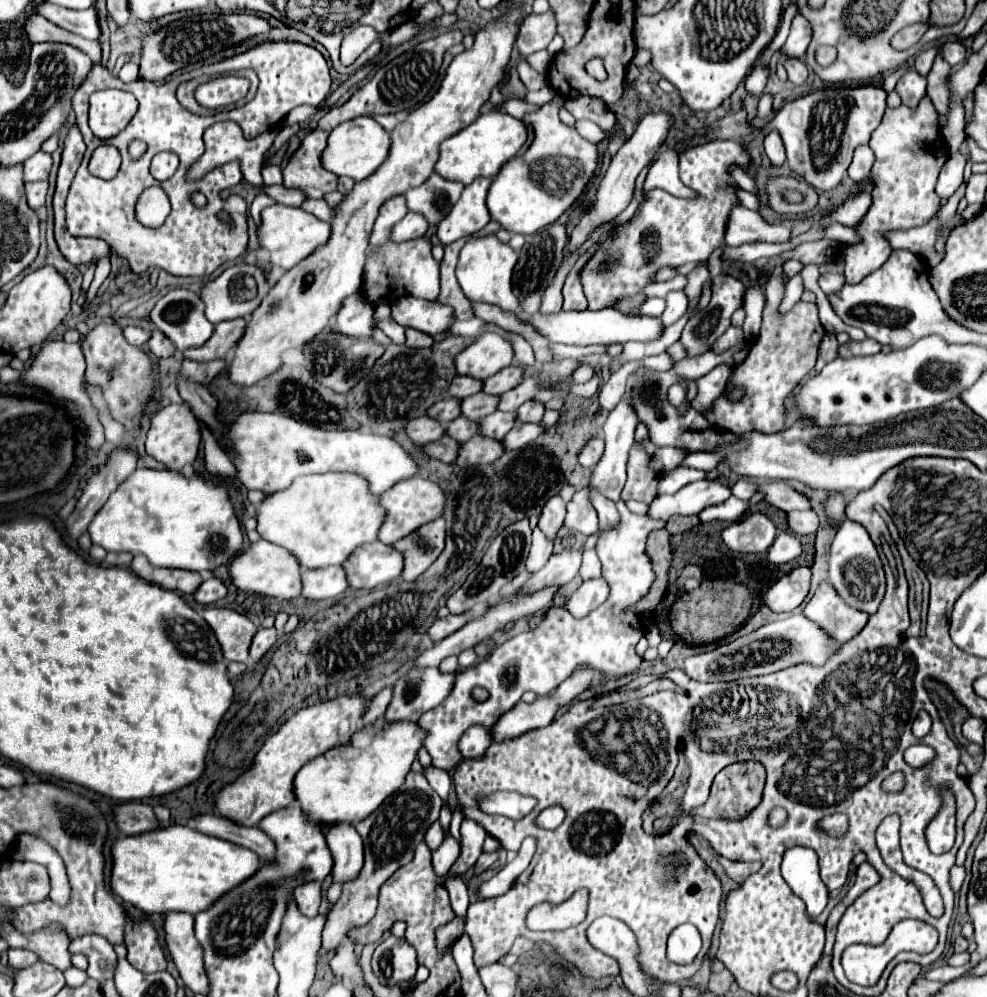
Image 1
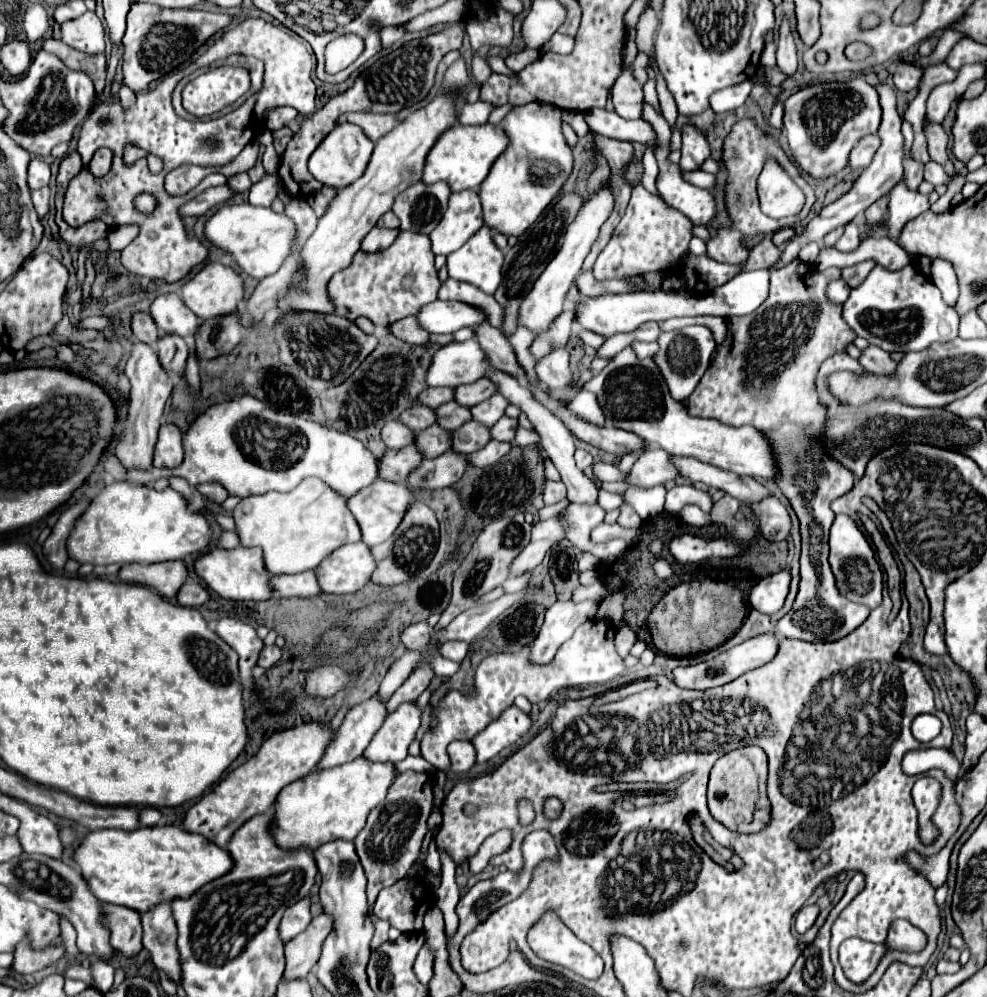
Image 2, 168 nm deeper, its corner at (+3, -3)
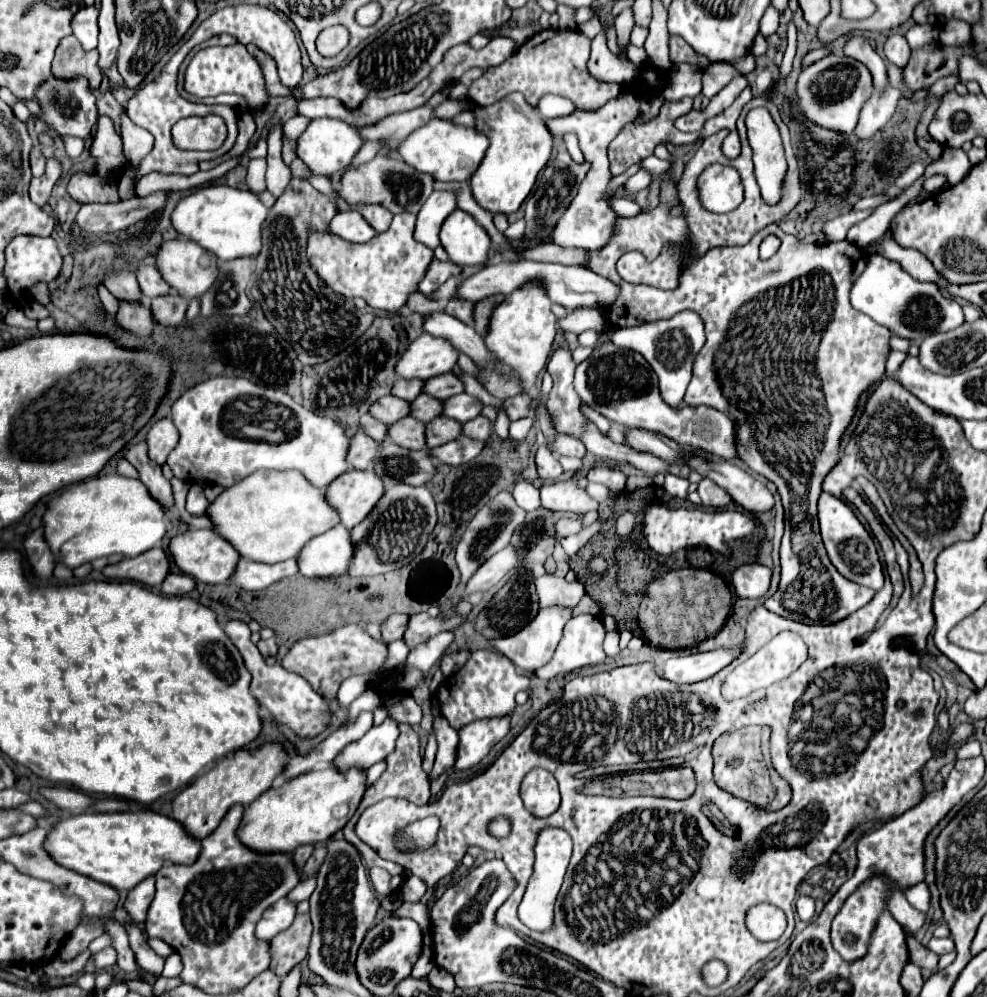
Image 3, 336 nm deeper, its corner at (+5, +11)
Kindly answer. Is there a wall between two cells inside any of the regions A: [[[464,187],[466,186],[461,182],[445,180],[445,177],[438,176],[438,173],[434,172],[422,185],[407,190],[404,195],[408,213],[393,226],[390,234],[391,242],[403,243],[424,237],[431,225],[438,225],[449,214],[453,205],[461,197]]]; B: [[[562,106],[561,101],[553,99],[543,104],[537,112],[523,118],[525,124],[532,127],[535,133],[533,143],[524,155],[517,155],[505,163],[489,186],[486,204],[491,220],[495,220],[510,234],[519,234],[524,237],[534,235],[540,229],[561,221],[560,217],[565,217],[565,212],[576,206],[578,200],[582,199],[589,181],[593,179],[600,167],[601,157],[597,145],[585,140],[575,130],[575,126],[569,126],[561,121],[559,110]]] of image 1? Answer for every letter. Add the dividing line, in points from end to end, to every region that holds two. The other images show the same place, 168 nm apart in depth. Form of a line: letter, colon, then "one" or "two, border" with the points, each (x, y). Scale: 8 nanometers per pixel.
A: two, border (408, 212), (419, 213), (430, 225)
B: one

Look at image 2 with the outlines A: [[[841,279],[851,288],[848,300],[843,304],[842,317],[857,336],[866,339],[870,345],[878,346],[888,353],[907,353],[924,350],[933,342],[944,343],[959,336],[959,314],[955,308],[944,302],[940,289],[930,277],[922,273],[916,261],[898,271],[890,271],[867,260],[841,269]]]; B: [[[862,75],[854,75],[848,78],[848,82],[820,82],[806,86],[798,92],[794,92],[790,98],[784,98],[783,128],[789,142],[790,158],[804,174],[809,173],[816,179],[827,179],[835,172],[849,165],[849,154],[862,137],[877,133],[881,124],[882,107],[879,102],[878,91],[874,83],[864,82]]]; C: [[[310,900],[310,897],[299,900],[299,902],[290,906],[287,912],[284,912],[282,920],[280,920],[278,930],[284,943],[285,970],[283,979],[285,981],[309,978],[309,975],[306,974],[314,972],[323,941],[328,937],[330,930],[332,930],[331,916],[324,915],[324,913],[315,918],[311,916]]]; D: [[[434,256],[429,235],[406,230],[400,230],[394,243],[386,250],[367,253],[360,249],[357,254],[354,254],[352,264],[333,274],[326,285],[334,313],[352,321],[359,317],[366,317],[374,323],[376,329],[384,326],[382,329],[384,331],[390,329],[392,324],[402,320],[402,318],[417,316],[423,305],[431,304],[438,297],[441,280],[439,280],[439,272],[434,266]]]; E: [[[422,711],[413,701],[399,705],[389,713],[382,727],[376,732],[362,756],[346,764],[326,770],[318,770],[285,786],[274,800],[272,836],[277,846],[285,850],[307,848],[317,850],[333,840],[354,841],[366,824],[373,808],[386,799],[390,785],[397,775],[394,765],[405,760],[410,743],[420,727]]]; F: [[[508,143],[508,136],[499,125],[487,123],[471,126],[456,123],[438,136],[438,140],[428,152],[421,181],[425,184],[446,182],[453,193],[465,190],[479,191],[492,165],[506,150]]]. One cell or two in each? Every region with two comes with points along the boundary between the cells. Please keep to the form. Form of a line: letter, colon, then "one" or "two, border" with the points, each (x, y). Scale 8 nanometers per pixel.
A: two, border (877, 265), (856, 287), (851, 289)
B: one
C: two, border (313, 917), (302, 931), (284, 943)
D: one
E: two, border (361, 756), (370, 761), (393, 762)
F: one

